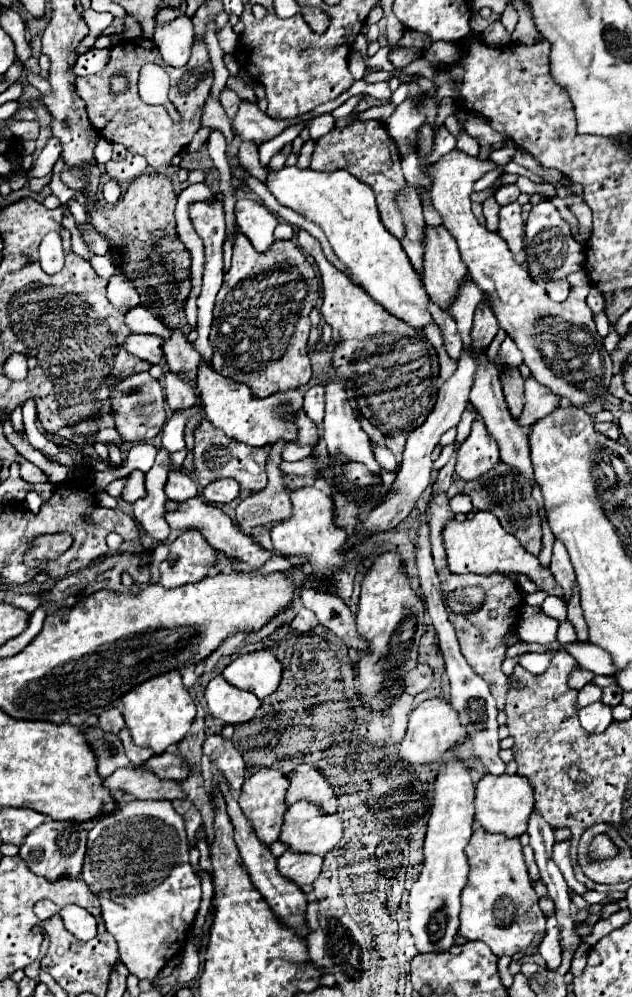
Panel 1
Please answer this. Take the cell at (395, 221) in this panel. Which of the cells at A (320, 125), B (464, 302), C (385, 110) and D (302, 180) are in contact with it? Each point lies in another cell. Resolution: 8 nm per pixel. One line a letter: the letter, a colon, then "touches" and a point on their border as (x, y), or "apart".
A: touches (326, 133)
B: apart
C: touches (369, 119)
D: touches (369, 187)

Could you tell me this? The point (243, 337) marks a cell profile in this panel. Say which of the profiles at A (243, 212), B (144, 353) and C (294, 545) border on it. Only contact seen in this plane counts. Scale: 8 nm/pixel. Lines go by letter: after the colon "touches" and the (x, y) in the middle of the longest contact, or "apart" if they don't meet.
A: touches (253, 246)
B: apart
C: apart

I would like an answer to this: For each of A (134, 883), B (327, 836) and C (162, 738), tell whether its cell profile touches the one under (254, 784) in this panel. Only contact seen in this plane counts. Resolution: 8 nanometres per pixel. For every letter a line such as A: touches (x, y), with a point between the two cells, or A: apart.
A: apart
B: touches (283, 822)
C: apart

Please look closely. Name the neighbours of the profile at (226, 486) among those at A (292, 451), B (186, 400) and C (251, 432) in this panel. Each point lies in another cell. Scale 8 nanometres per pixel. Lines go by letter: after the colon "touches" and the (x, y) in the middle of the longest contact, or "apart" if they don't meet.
A: apart
B: apart
C: apart

